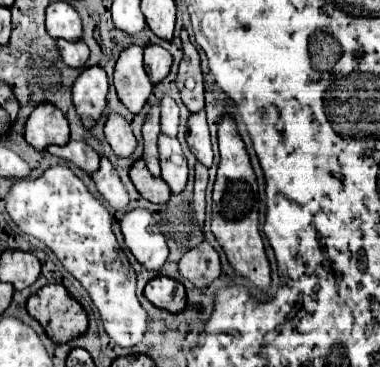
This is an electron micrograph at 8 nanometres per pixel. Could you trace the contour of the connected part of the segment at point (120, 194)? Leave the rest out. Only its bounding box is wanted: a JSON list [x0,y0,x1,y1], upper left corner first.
[91,156,129,210]

